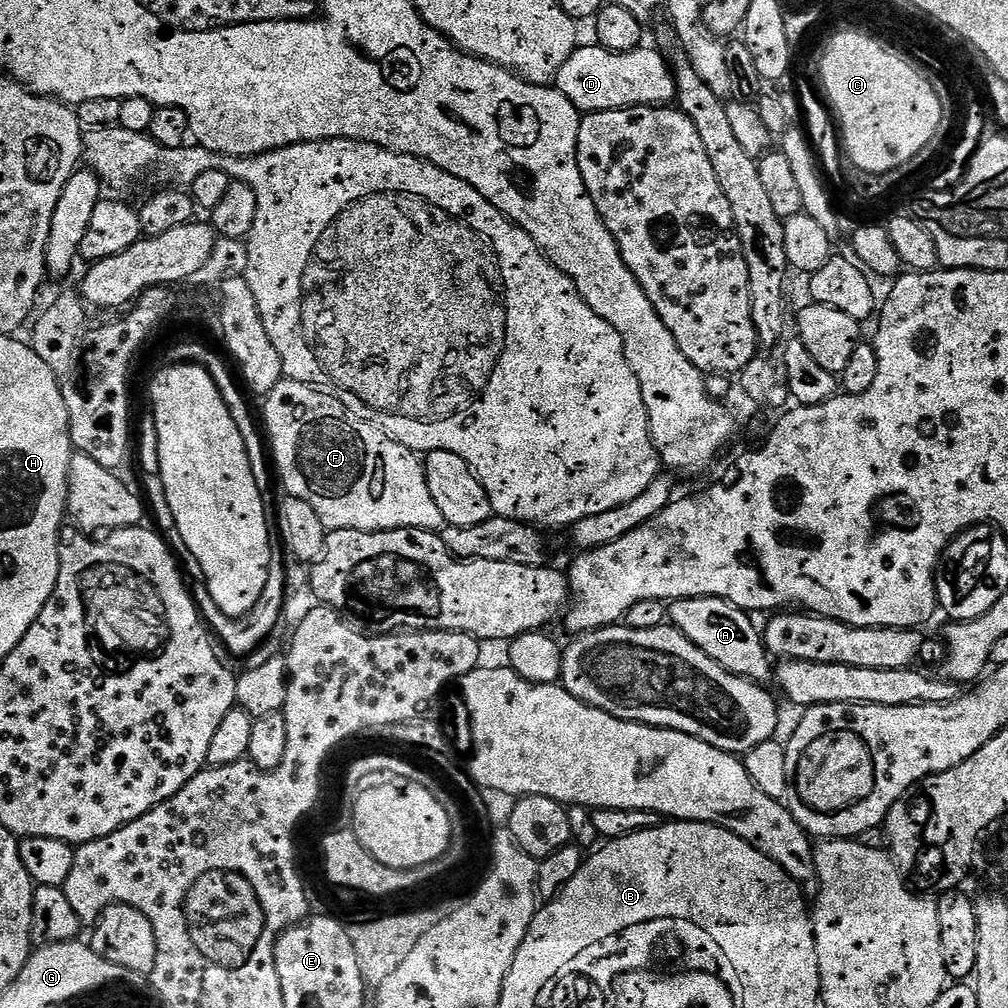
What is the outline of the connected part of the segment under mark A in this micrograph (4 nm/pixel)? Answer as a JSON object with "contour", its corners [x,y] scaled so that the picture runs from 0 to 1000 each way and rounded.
{"contour":[[[693,591],[688,595],[669,595],[663,599],[663,615],[666,622],[673,624],[692,645],[699,647],[708,657],[712,657],[721,667],[751,677],[765,676],[768,659],[758,642],[755,624],[745,610],[737,603],[730,603],[722,595],[707,591]]]}

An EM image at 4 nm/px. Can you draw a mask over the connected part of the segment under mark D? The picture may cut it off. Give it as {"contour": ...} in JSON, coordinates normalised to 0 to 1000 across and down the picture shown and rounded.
{"contour":[[[572,46],[558,62],[550,85],[574,111],[600,111],[610,107],[663,105],[671,98],[671,77],[668,68],[644,46],[627,52],[602,52],[594,46]]]}

